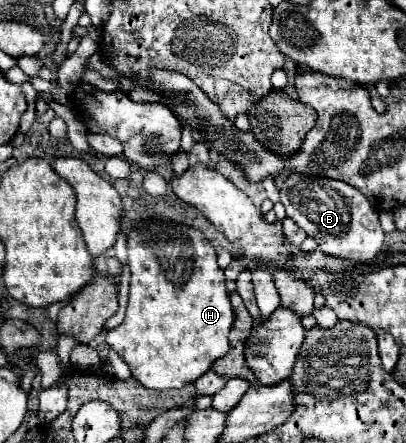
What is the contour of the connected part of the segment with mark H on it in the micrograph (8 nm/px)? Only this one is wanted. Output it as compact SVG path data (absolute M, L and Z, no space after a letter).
M149 220L129 232L127 266L131 270L131 288L125 320L105 330L109 344L131 368L131 374L153 390L181 388L185 382L197 380L211 364L229 350L229 330L233 326L233 306L225 288L225 274L217 264L217 254L201 230L177 224Z

